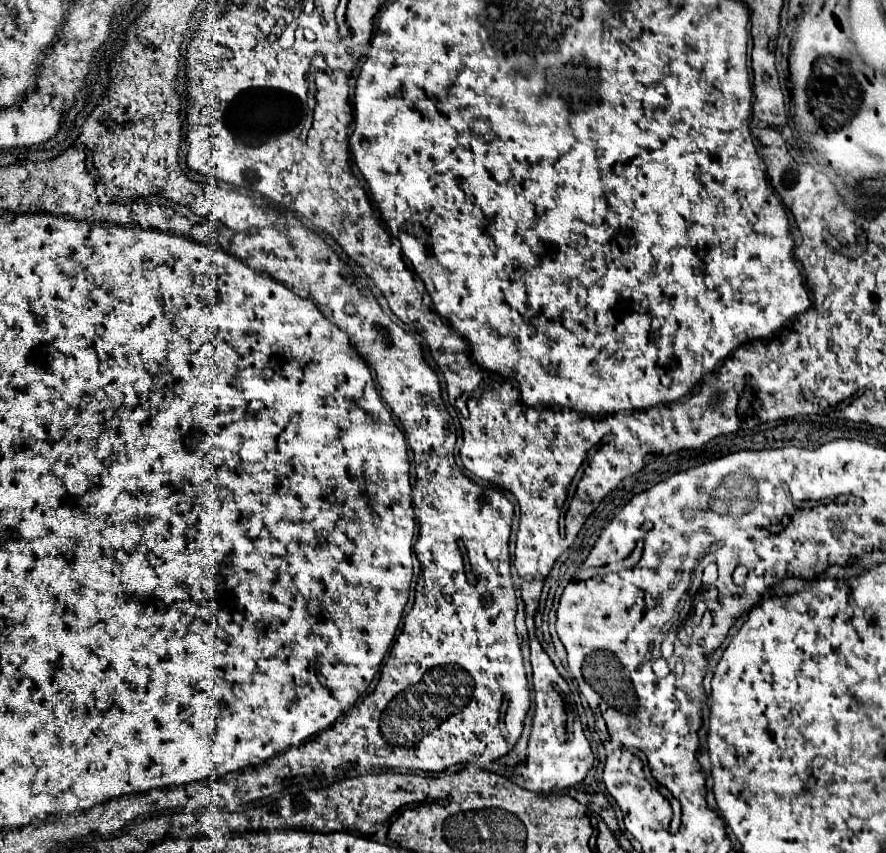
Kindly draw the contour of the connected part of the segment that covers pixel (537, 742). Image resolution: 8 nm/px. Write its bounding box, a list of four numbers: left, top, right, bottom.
[526,633,594,794]

